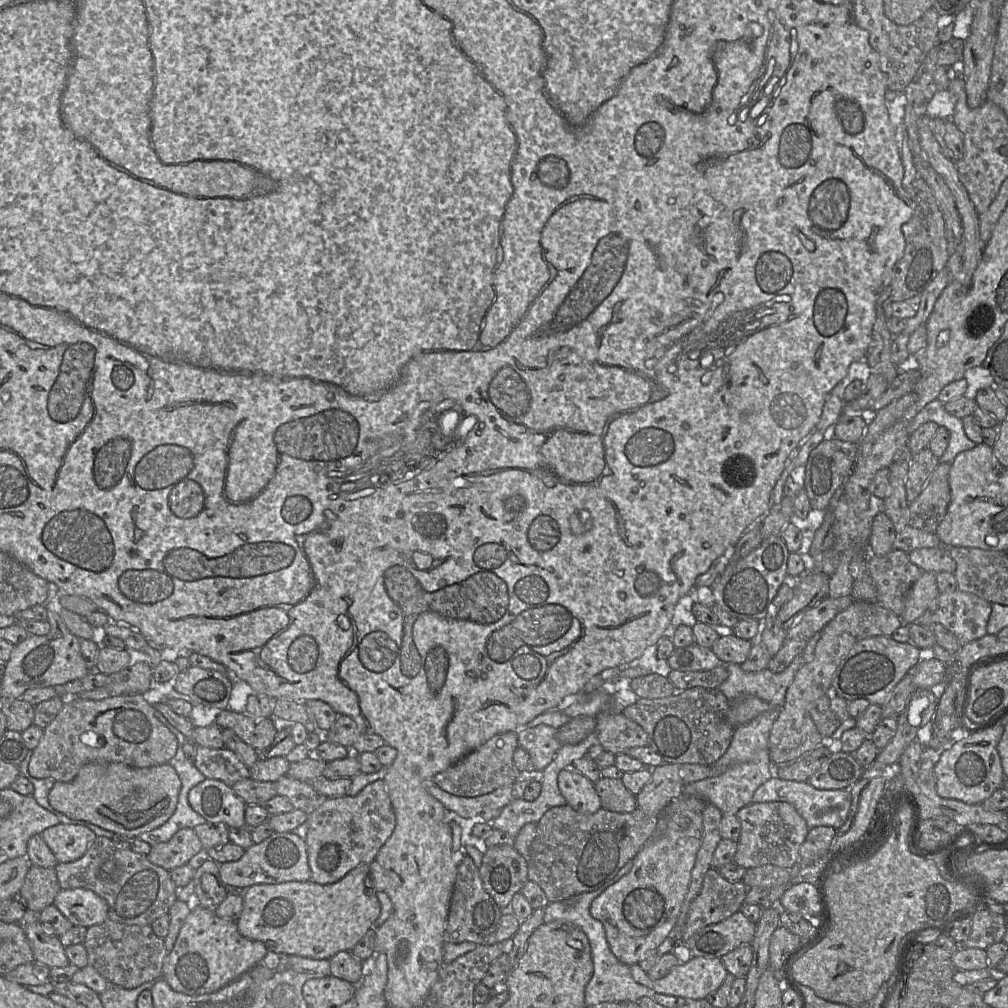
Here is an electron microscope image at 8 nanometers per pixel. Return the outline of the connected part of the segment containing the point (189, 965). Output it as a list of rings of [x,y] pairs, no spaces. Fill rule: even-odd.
[[[202,906],[194,907],[180,928],[177,939],[168,952],[162,967],[162,979],[170,987],[188,995],[202,995],[216,992],[250,970],[268,953],[265,944],[244,937],[236,922],[217,917],[213,911]]]

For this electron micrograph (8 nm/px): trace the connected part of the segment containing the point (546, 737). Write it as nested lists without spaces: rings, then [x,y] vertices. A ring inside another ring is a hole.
[[[548,725],[522,728],[516,733],[519,746],[528,753],[538,771],[547,767],[560,749],[557,733],[557,729]]]

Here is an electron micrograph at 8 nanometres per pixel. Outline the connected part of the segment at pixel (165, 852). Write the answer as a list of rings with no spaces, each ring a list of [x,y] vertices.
[[[183,828],[167,841],[152,846],[147,854],[155,865],[172,870],[184,866],[203,849],[203,845],[192,828]]]

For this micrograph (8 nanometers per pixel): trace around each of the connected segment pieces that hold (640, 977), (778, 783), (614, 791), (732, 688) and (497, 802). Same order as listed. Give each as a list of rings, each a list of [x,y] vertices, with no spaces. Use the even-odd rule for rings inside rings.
[[[686,954],[678,956],[681,963],[661,979],[651,980],[646,972],[640,971],[638,964],[630,966],[631,975],[637,983],[652,989],[655,993],[678,996],[686,1000],[705,1000],[723,984],[729,975],[720,958],[693,957]]]
[[[773,777],[763,783],[753,795],[753,803],[757,802],[787,802],[795,807],[806,820],[809,828],[827,826],[841,828],[849,818],[852,795],[849,790],[826,790],[812,786],[808,782],[783,780]]]
[[[602,777],[594,783],[594,786],[603,809],[618,813],[628,813],[638,809],[636,795],[624,786],[621,779]]]
[[[820,632],[808,641],[803,652],[781,672],[772,672],[767,668],[757,672],[745,672],[740,664],[721,664],[720,667],[726,669],[728,677],[721,683],[718,690],[729,702],[740,696],[750,695],[770,703],[773,707],[780,708],[798,670],[813,659],[819,637]]]
[[[433,781],[429,793],[440,801],[448,810],[473,823],[490,823],[512,801],[521,799],[529,781],[515,781],[513,784],[476,796],[460,797],[452,795],[437,787]]]

